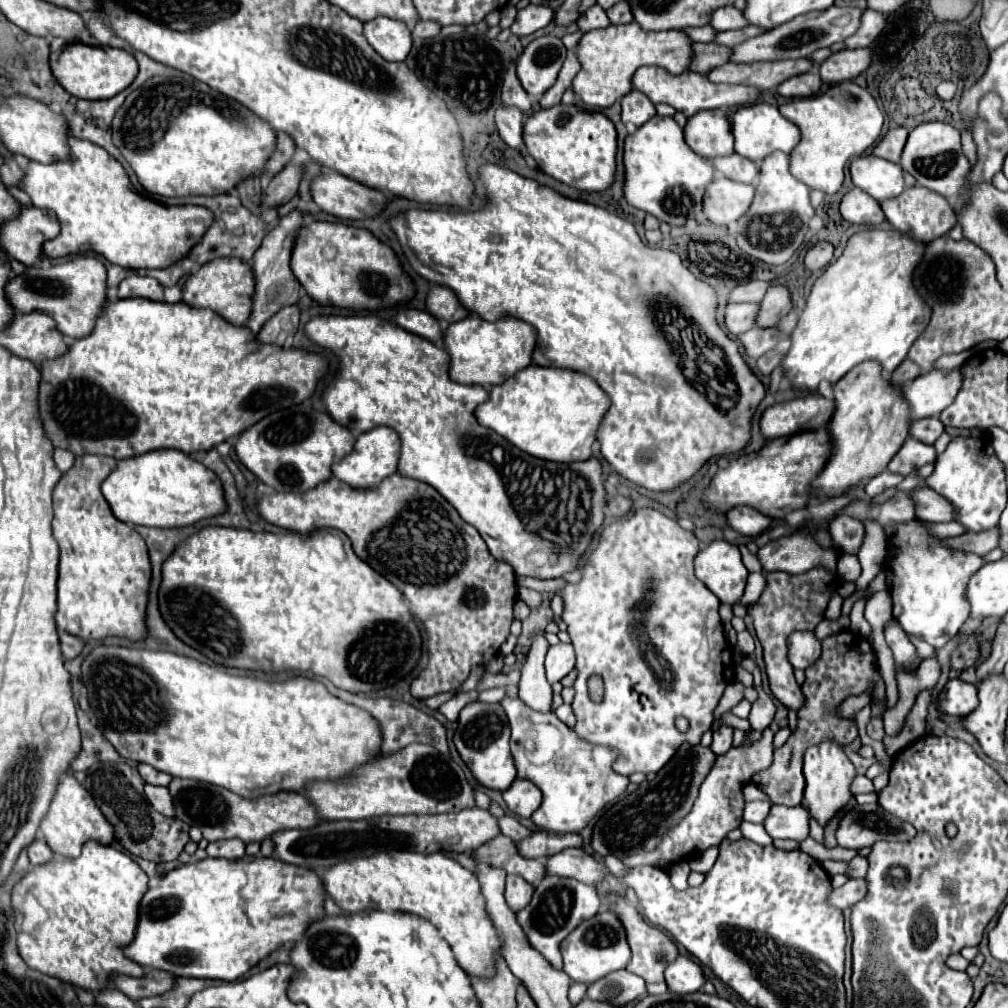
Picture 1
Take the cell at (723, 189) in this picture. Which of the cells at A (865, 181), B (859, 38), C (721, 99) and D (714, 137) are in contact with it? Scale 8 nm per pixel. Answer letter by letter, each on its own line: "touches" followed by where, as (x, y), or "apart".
A: apart
B: apart
C: apart
D: apart

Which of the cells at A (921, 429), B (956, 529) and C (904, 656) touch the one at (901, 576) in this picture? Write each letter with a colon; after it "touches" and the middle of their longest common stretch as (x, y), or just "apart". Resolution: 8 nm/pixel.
A: apart
B: touches (931, 534)
C: touches (900, 625)

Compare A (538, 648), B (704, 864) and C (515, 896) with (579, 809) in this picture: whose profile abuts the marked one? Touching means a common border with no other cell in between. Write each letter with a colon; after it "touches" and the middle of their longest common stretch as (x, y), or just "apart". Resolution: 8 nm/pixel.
A: touches (533, 708)
B: apart
C: apart

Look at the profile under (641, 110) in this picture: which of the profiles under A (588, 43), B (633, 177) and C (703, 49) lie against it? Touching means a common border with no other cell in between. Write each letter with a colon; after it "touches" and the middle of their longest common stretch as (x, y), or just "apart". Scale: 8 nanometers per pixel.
A: touches (626, 94)
B: touches (646, 121)
C: apart

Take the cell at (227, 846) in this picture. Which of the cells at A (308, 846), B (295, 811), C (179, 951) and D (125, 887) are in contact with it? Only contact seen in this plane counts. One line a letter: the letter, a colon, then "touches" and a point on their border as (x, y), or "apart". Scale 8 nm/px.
A: apart
B: touches (229, 838)
C: touches (227, 858)
D: apart

